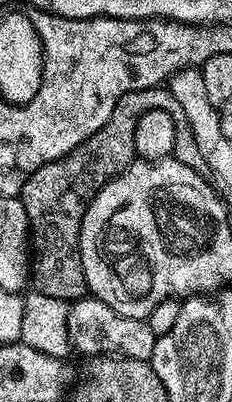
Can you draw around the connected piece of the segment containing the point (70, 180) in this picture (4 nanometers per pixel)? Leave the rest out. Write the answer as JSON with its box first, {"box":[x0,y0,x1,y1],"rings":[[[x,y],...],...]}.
{"box":[19,87,205,303],"rings":[[[164,87],[154,89],[139,89],[130,91],[118,99],[110,119],[98,132],[90,135],[74,151],[67,153],[65,157],[60,157],[56,161],[46,163],[26,179],[26,183],[20,188],[19,198],[25,205],[26,215],[28,216],[28,225],[30,232],[30,254],[31,254],[31,278],[30,285],[33,290],[41,292],[42,295],[50,295],[55,299],[64,300],[69,303],[75,303],[89,292],[88,280],[82,267],[80,258],[80,228],[82,219],[86,215],[89,203],[94,199],[101,187],[107,181],[112,181],[122,171],[129,169],[133,161],[137,160],[136,148],[134,147],[134,127],[138,127],[138,119],[146,111],[151,109],[165,109],[174,119],[176,128],[176,148],[178,160],[186,163],[191,169],[203,170],[205,168],[202,159],[202,151],[198,151],[198,143],[194,143],[194,135],[190,131],[190,123],[186,123],[186,115],[179,105],[178,99],[174,99],[171,91]]]}

